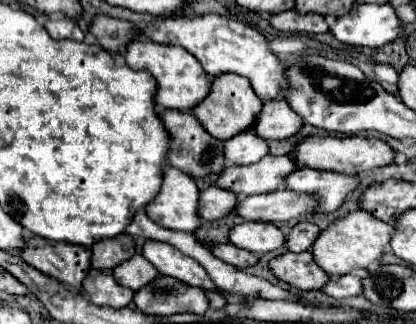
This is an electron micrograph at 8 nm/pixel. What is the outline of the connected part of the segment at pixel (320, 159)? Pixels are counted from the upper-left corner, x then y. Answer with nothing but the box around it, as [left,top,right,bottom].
[288,135,394,175]

